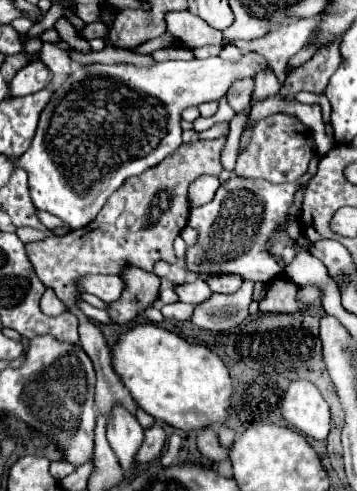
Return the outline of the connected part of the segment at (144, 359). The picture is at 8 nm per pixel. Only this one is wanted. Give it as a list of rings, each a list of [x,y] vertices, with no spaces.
[[[139,324],[121,334],[119,342],[113,346],[113,364],[117,374],[123,376],[127,388],[131,390],[133,400],[155,420],[165,422],[179,430],[201,430],[203,426],[223,424],[231,414],[231,396],[233,382],[223,360],[205,346],[189,344],[181,336],[157,326],[157,324]]]

